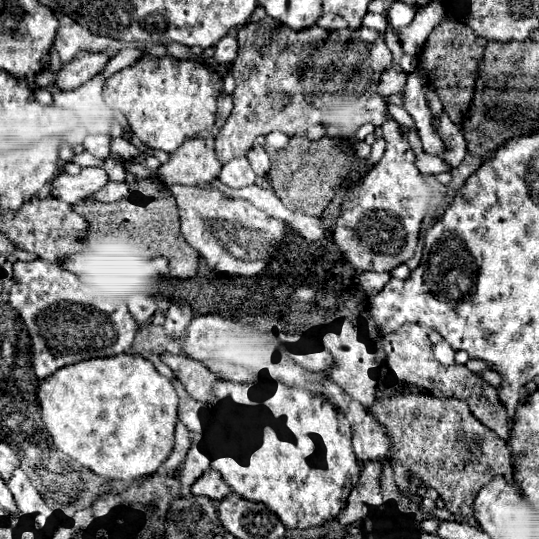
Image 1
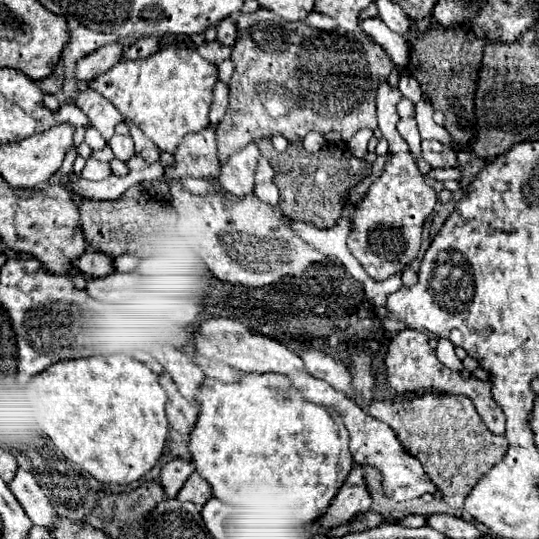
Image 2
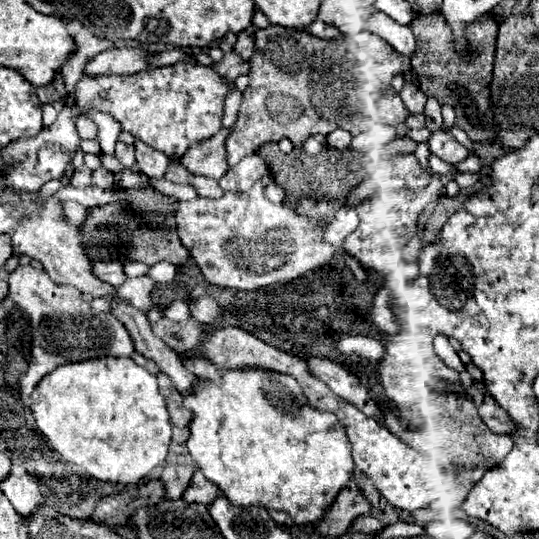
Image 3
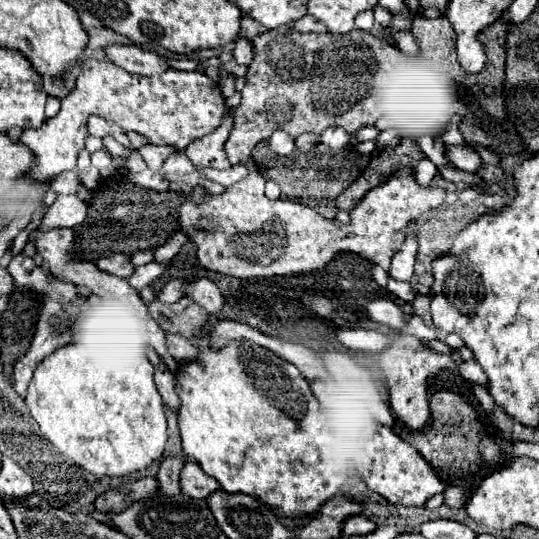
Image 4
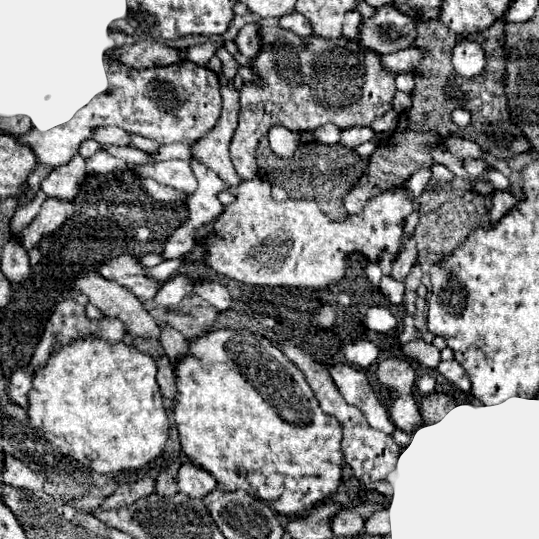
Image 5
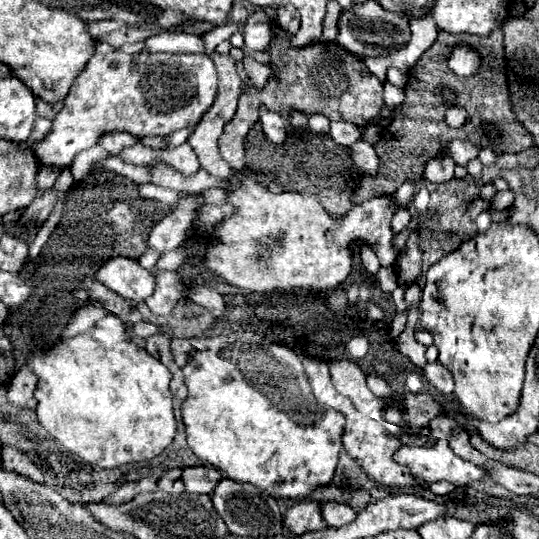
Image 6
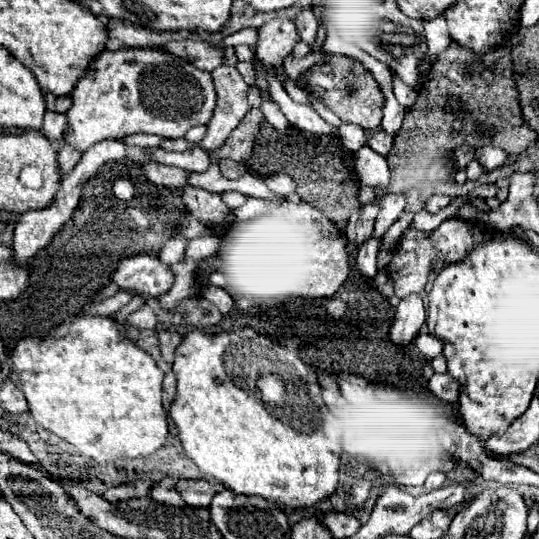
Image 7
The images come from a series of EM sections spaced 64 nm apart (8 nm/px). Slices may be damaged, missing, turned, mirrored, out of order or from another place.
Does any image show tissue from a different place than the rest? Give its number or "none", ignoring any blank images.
none

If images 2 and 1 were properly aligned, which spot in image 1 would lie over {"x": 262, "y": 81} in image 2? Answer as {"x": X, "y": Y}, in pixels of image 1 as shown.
{"x": 267, "y": 86}

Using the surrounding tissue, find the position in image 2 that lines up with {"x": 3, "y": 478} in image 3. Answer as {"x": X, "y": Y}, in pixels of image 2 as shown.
{"x": 7, "y": 474}

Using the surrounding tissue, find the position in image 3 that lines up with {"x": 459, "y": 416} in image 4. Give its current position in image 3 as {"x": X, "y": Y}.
{"x": 451, "y": 412}

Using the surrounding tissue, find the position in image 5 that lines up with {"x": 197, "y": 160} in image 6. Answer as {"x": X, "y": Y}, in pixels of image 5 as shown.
{"x": 212, "y": 170}

